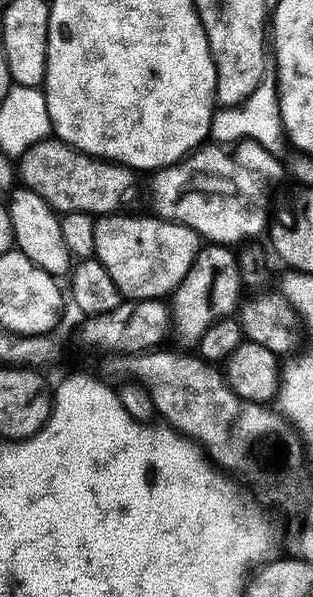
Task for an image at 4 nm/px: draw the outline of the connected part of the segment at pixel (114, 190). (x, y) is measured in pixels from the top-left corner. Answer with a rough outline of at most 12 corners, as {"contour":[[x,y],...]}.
{"contour":[[58,139],[18,158],[56,213],[110,215],[136,174]]}

